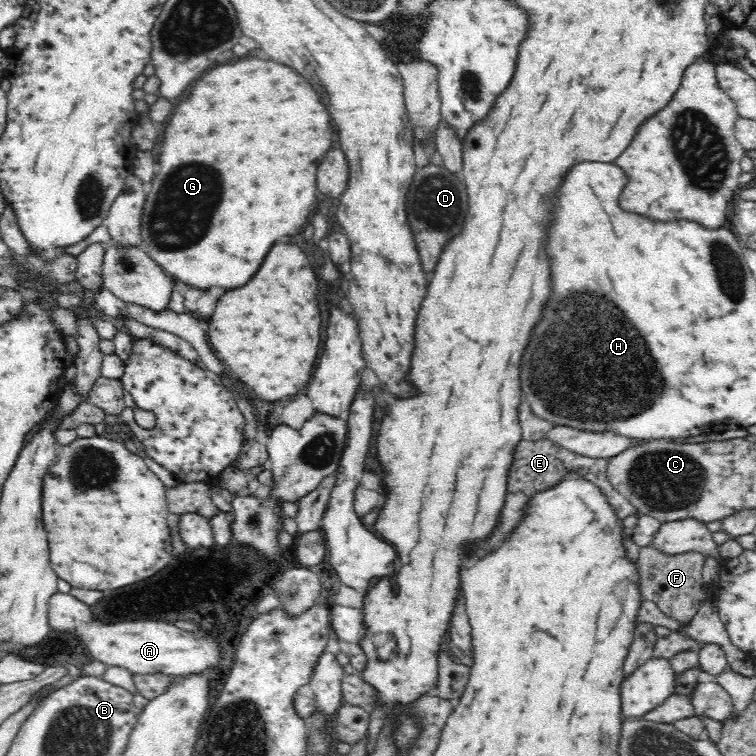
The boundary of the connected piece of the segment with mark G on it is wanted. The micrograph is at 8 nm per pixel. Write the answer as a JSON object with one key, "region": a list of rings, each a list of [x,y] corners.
{"region":[[[246,58],[236,62],[234,66],[218,66],[204,74],[192,88],[192,92],[176,106],[174,114],[171,114],[170,122],[164,130],[162,142],[162,154],[157,163],[157,172],[150,183],[150,189],[144,204],[142,214],[142,240],[151,248],[153,259],[166,271],[170,277],[175,276],[185,284],[192,285],[193,291],[203,292],[212,286],[222,288],[238,288],[248,282],[252,274],[256,274],[256,268],[260,268],[260,262],[264,262],[270,248],[280,242],[284,236],[298,234],[304,224],[308,222],[310,212],[316,204],[316,172],[324,156],[334,148],[334,130],[330,126],[330,112],[324,106],[320,94],[312,84],[300,76],[294,68],[272,62],[272,60],[258,60],[258,58]]]}

